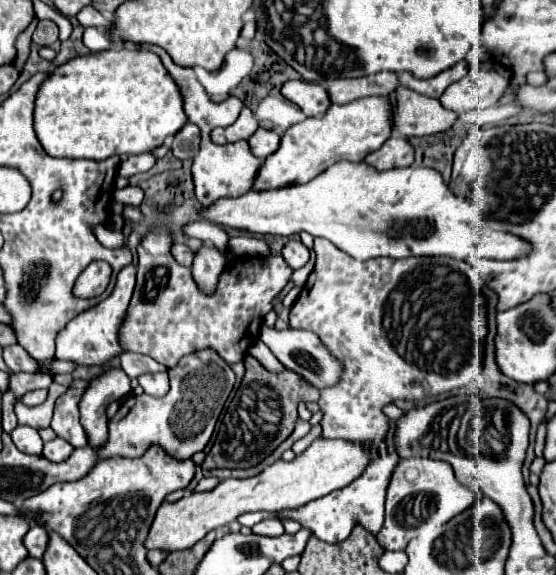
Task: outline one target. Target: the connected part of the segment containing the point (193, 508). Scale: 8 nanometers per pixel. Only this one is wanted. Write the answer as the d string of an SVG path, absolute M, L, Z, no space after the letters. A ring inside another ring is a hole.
M316 437L310 447L298 455L294 461L278 459L274 465L266 467L260 475L248 479L226 479L214 491L208 493L188 493L176 503L164 501L154 517L150 527L148 539L144 541L146 549L160 549L160 551L182 551L190 549L196 541L200 541L206 533L214 531L216 527L224 527L234 521L238 515L248 511L282 511L282 509L298 509L308 501L320 499L336 489L350 485L366 465L382 455L382 449L356 445L346 439L326 439Z

